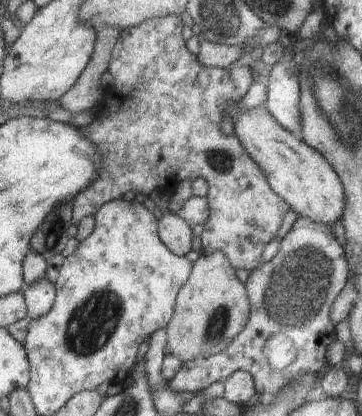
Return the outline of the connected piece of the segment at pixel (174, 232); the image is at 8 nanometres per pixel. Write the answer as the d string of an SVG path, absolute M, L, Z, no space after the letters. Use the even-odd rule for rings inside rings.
M167 212L161 217L161 239L178 256L185 256L191 251L191 240L194 236L191 230L192 225L177 214Z

